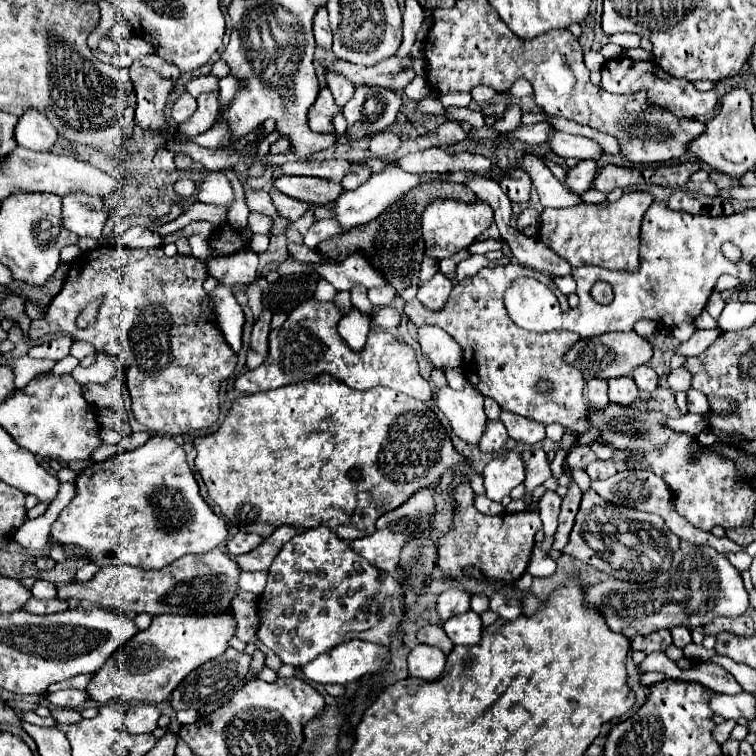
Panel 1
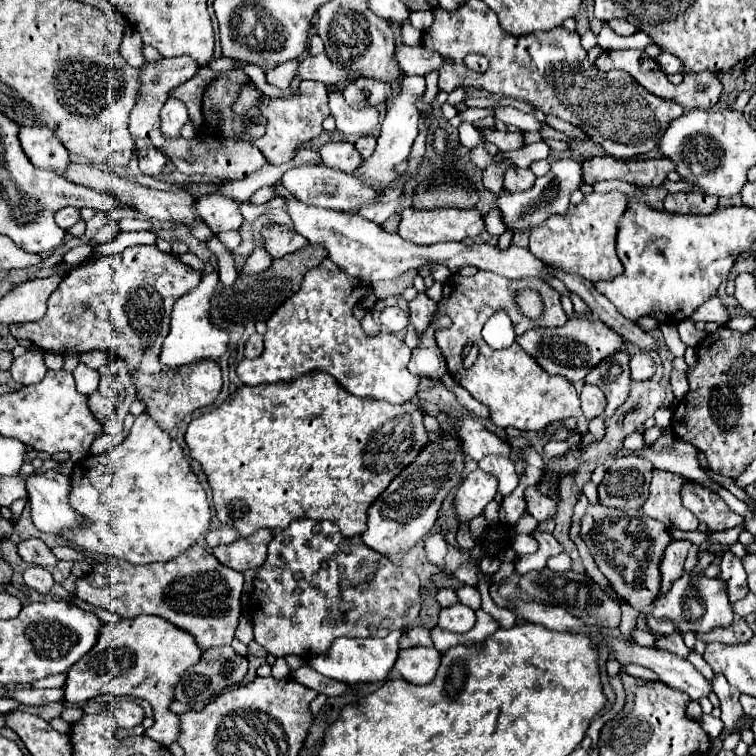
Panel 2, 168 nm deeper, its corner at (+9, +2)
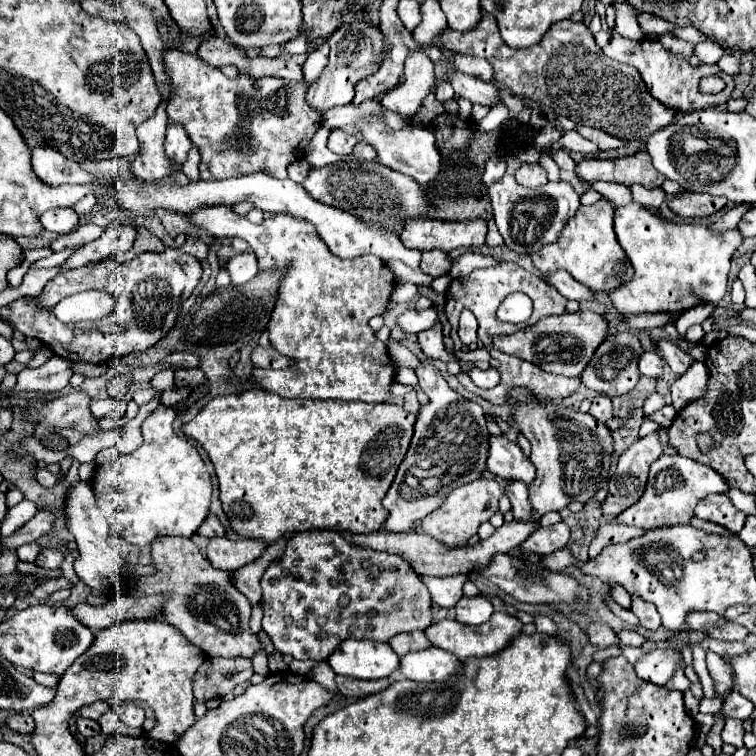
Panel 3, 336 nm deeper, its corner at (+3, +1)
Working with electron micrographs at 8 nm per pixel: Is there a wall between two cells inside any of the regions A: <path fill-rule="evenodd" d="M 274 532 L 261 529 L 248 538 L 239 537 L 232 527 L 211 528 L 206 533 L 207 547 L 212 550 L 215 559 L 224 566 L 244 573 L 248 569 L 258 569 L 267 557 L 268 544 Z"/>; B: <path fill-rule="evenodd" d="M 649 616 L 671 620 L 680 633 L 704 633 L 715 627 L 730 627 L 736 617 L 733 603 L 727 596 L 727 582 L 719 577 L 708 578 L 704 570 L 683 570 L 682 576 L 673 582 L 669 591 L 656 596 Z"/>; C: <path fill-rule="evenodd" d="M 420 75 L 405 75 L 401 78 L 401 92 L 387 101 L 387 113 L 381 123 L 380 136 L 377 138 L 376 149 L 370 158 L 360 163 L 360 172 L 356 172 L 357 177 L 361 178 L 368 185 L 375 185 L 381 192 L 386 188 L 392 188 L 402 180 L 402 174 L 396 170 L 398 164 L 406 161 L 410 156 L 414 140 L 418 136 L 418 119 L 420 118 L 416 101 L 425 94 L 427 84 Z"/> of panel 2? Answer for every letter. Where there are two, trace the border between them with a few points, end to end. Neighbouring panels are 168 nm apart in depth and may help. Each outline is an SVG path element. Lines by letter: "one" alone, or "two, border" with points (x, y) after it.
A: two, border (238, 536), (233, 541), (217, 545), (212, 550)
B: one
C: one

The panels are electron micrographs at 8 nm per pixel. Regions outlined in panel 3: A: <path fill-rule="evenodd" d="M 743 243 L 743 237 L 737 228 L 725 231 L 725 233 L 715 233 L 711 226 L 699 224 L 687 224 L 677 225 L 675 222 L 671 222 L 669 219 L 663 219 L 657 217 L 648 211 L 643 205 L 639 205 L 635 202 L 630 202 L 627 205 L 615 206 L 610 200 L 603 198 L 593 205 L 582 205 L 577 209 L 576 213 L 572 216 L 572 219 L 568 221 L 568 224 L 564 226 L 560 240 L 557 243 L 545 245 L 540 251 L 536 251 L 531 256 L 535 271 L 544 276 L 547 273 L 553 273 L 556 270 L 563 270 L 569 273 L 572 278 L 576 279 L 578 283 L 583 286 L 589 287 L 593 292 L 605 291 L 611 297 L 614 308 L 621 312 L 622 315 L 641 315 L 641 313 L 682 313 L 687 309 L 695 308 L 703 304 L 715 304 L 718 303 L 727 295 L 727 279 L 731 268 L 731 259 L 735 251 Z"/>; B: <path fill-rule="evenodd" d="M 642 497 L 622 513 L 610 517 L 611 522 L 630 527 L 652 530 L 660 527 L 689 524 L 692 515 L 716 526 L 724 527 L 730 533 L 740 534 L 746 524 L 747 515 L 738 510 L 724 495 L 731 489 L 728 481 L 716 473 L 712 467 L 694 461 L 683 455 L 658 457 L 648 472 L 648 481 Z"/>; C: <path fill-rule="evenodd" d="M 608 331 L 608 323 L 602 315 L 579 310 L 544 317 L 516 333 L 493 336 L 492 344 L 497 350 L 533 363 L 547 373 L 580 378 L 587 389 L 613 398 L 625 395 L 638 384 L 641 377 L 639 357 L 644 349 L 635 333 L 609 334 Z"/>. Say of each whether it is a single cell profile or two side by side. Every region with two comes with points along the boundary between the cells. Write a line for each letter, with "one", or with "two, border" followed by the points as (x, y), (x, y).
A: two, border (615, 206), (613, 230), (617, 242), (631, 263), (633, 275), (609, 293)
B: two, border (723, 494), (707, 494), (693, 508), (694, 513)
C: two, border (608, 333), (595, 348), (580, 377)

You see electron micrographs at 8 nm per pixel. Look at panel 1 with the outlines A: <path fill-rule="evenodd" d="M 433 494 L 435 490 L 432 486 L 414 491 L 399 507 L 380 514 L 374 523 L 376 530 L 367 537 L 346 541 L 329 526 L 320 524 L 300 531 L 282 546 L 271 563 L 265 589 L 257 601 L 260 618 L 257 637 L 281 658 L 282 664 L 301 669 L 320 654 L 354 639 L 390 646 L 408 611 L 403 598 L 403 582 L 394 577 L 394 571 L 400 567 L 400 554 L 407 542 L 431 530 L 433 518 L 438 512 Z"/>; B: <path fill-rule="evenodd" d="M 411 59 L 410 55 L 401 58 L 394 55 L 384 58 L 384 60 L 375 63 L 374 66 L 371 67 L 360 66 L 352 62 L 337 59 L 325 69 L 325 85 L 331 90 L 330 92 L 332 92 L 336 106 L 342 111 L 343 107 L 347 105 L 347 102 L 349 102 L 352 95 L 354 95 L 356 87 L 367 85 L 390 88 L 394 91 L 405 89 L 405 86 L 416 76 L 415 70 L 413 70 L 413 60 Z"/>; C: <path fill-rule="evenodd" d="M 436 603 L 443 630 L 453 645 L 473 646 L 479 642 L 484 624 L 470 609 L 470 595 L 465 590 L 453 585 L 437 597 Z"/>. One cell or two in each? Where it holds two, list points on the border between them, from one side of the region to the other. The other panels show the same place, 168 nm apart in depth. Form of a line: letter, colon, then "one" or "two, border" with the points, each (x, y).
A: two, border (350, 541), (350, 547), (366, 561), (393, 574)
B: two, border (325, 72), (330, 70), (339, 73), (356, 86)
C: two, border (470, 609), (451, 615), (442, 622)

